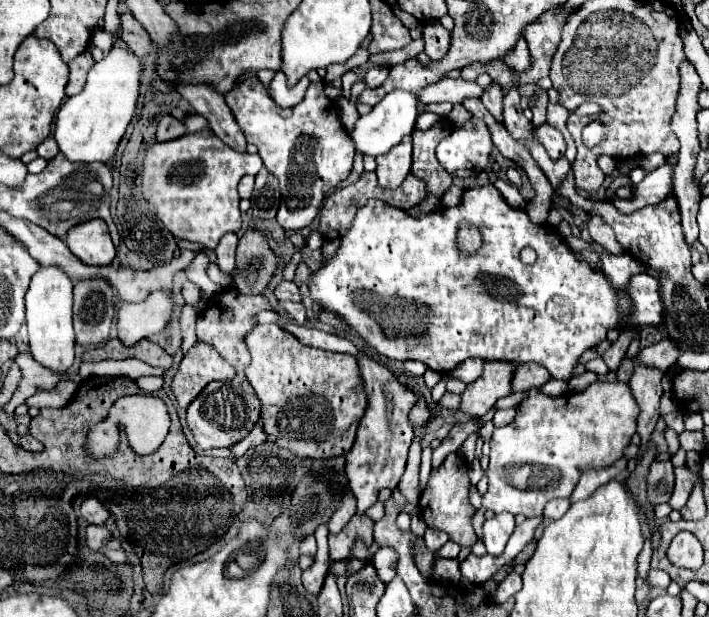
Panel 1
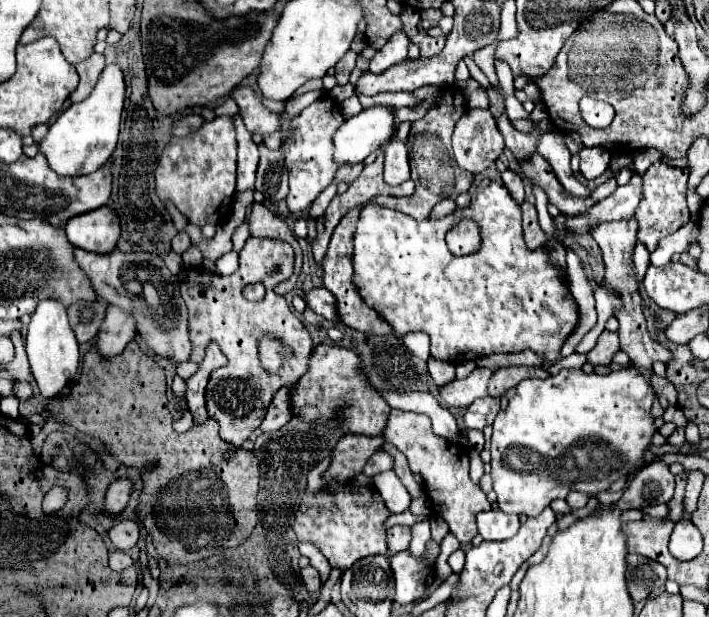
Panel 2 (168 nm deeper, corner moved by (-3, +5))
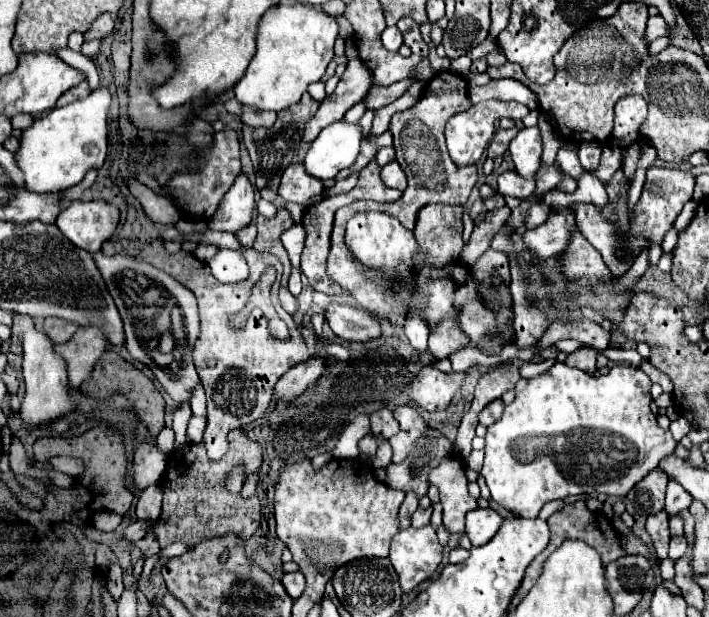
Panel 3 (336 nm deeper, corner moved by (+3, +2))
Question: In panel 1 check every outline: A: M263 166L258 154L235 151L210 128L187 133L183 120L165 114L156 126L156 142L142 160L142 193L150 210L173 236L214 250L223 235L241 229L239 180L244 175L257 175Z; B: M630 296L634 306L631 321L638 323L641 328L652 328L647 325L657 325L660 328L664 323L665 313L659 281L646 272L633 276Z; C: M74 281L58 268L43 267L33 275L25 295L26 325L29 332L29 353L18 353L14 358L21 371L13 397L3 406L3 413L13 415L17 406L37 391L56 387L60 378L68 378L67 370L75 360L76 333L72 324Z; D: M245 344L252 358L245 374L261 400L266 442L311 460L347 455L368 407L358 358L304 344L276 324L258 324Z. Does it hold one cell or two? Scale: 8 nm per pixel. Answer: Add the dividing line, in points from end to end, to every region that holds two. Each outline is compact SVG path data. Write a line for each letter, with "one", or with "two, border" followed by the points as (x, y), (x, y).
A: two, border (187, 133), (171, 140), (156, 142)
B: one
C: two, border (30, 354), (39, 364), (60, 377)
D: one

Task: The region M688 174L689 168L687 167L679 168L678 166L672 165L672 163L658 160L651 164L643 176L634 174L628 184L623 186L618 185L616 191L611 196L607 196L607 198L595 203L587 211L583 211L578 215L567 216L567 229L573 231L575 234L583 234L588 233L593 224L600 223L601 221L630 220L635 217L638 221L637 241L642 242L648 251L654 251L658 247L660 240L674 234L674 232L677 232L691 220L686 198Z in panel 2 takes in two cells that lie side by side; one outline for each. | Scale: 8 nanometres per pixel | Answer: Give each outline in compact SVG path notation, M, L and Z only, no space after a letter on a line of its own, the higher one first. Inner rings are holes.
M658 160L642 176L643 196L635 212L635 219L638 221L636 238L648 251L656 250L660 240L674 234L691 220L686 198L688 174L687 167L679 168L672 163Z
M634 174L628 184L619 186L611 196L595 203L587 211L567 216L567 229L577 233L588 233L593 224L601 221L630 220L643 196L642 176Z

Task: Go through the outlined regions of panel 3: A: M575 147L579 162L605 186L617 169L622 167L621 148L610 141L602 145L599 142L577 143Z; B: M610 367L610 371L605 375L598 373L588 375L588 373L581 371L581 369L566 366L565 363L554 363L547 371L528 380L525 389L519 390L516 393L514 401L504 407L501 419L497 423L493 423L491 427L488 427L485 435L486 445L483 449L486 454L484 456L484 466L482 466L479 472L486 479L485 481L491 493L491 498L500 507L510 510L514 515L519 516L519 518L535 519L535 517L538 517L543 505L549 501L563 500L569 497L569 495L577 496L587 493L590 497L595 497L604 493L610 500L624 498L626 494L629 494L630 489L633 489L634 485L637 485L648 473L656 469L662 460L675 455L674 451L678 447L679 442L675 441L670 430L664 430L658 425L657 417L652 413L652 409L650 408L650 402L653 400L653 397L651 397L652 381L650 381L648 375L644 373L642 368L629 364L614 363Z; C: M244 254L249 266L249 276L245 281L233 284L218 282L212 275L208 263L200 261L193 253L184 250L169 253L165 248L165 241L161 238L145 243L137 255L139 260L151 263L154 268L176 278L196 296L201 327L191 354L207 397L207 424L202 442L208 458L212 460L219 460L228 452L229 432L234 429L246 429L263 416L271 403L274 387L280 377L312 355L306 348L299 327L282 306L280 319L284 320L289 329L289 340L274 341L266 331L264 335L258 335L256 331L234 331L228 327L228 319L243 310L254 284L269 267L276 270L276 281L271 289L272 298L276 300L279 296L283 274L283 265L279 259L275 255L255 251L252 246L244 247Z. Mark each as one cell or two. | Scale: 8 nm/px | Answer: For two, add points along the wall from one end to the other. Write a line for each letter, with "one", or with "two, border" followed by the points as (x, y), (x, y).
A: two, border (602, 145), (600, 148), (600, 161), (590, 171)
B: one
C: one

